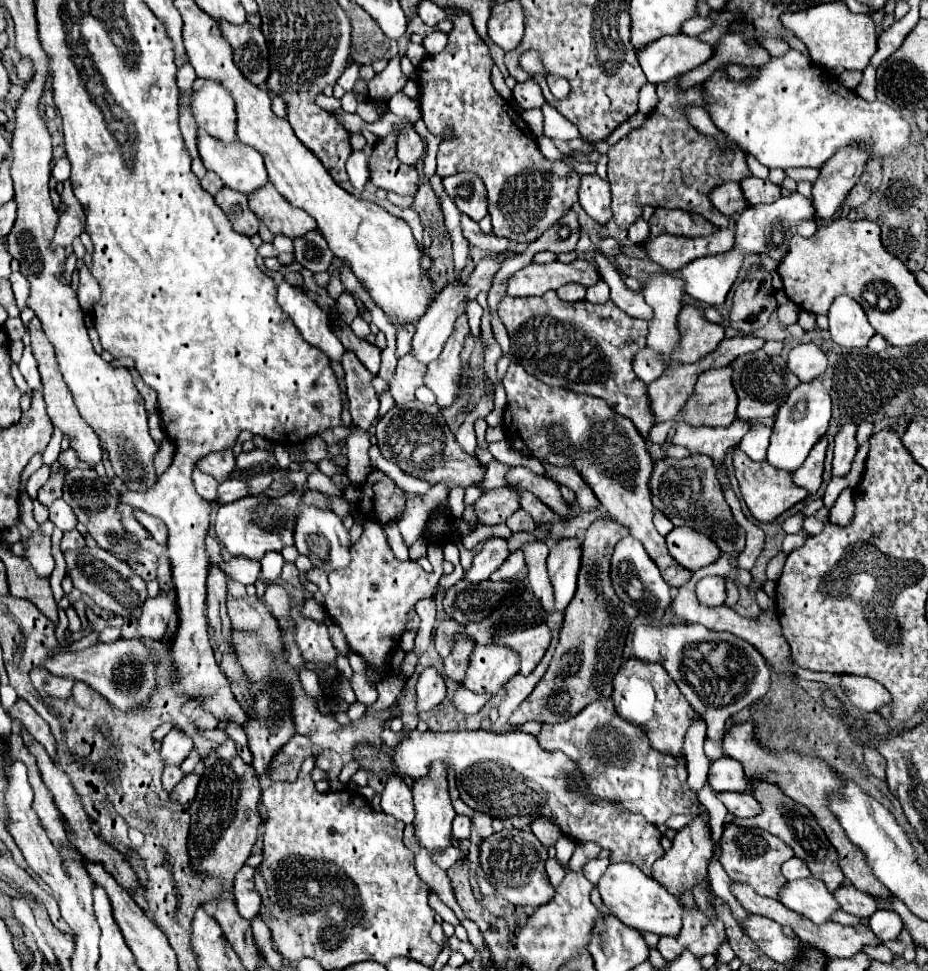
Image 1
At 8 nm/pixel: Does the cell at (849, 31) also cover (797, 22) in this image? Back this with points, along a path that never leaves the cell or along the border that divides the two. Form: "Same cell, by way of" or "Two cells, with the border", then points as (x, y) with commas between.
Same cell, by way of (824, 15)

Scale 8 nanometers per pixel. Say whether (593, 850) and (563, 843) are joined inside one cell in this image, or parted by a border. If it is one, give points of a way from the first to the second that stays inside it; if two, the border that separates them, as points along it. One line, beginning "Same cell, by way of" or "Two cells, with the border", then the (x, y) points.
Two cells, with the border (568, 865), (568, 862), (571, 860), (571, 857), (575, 852), (576, 844)

